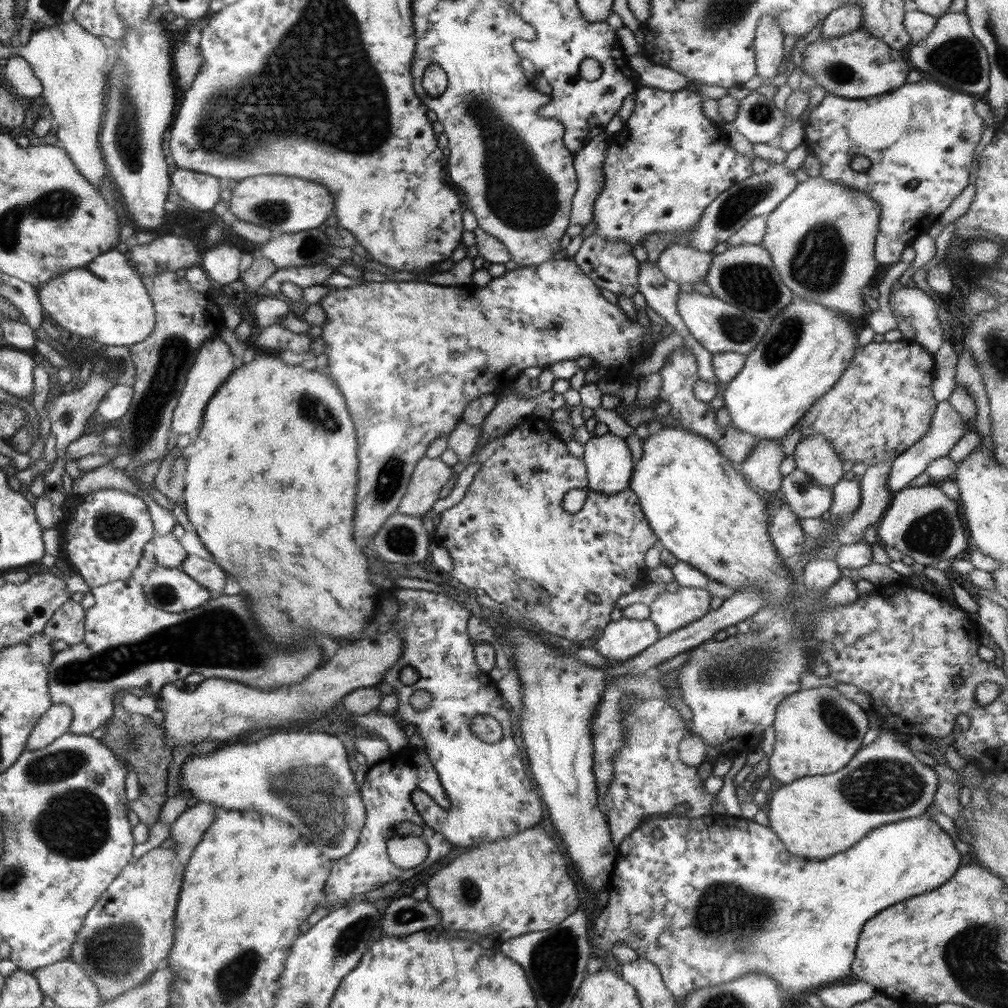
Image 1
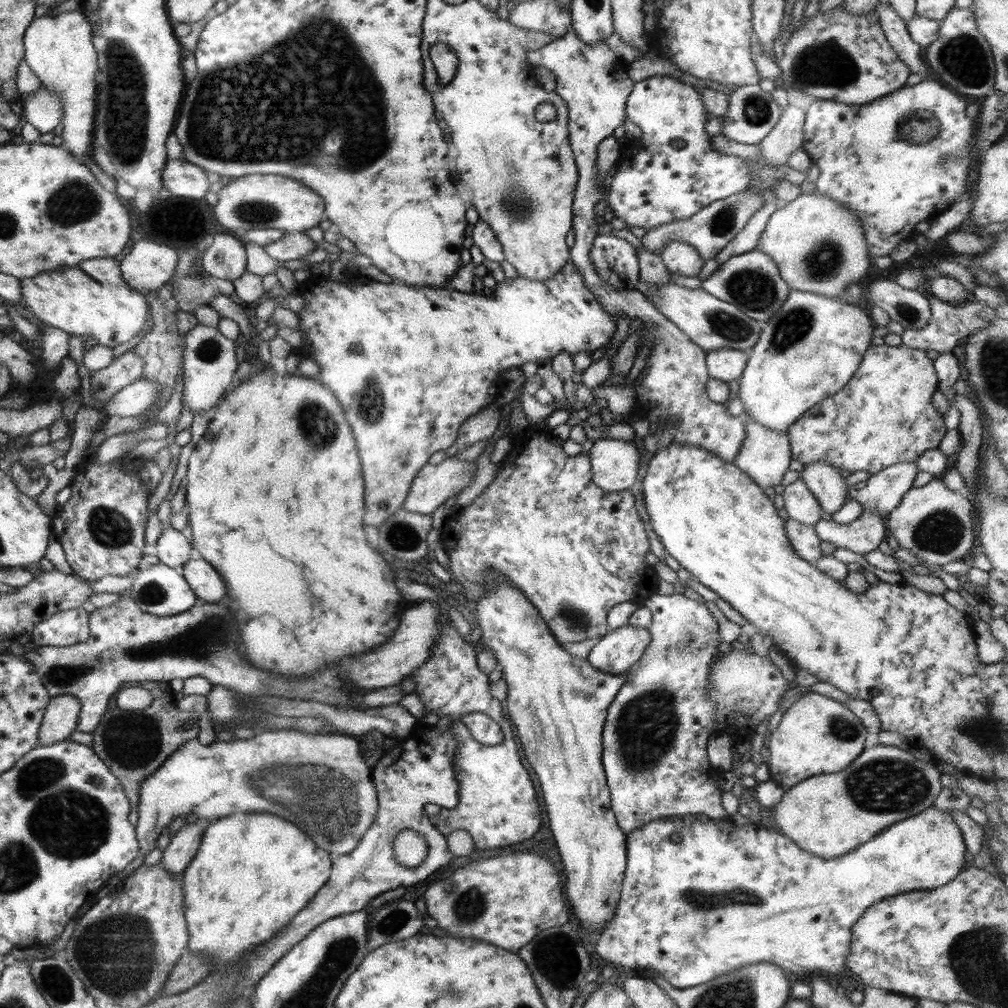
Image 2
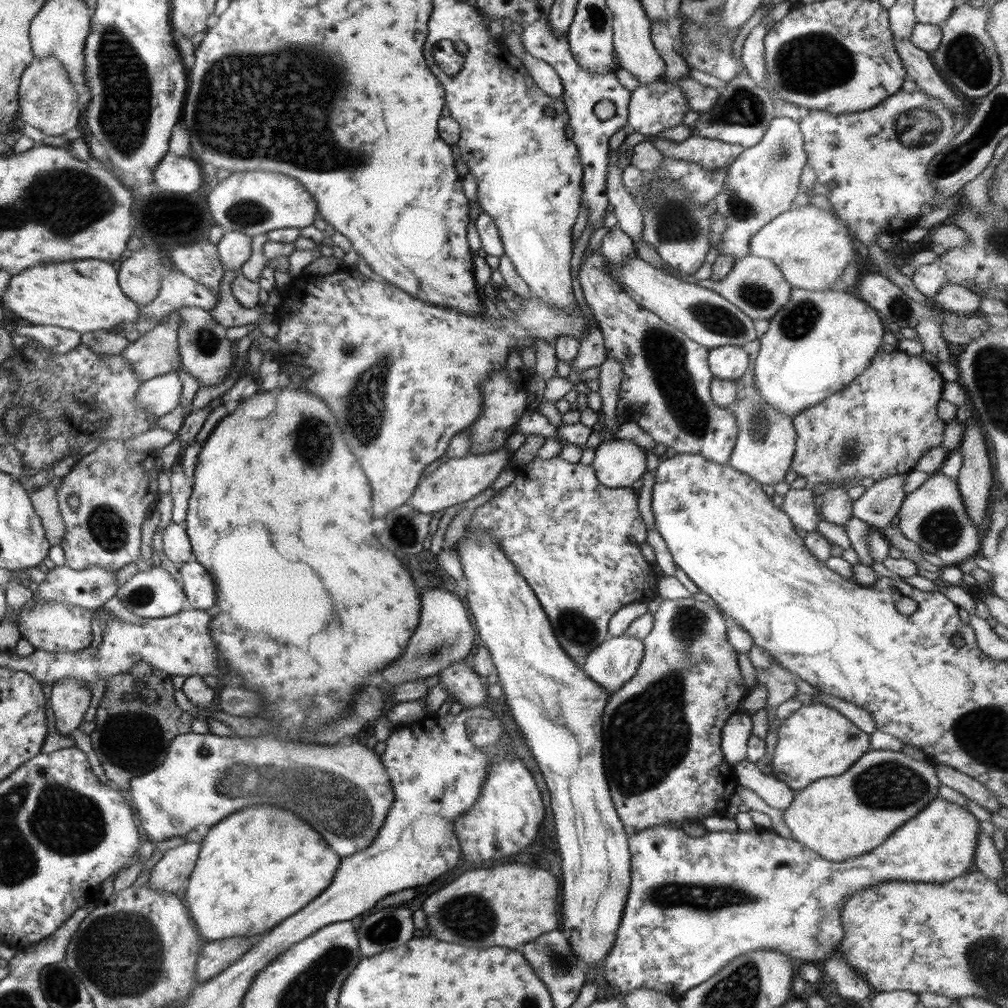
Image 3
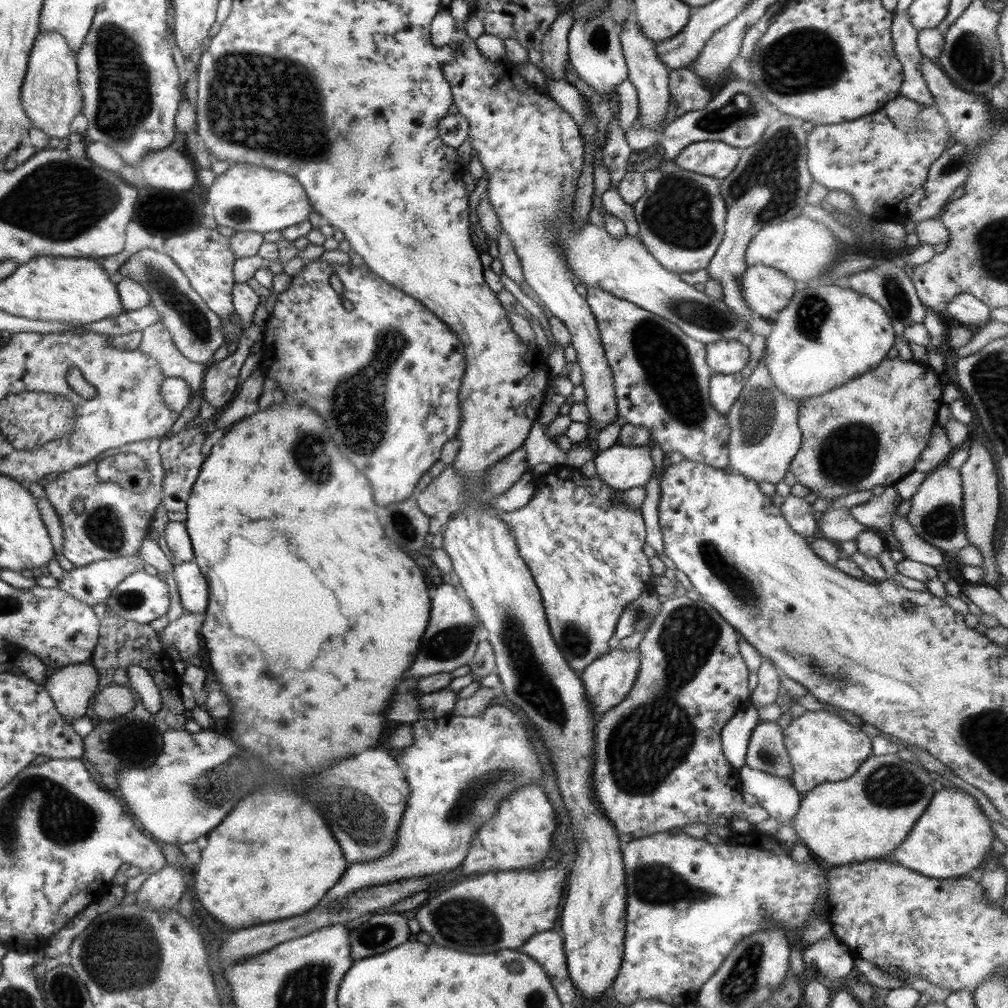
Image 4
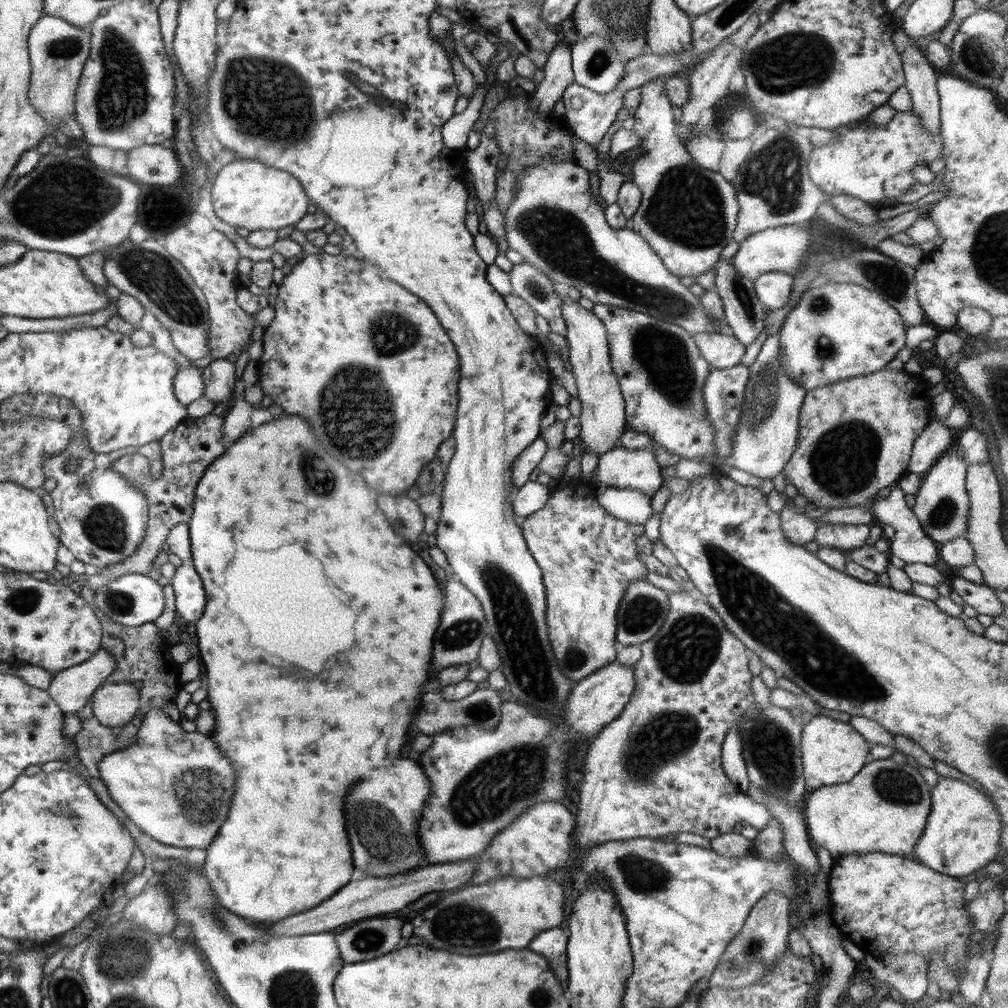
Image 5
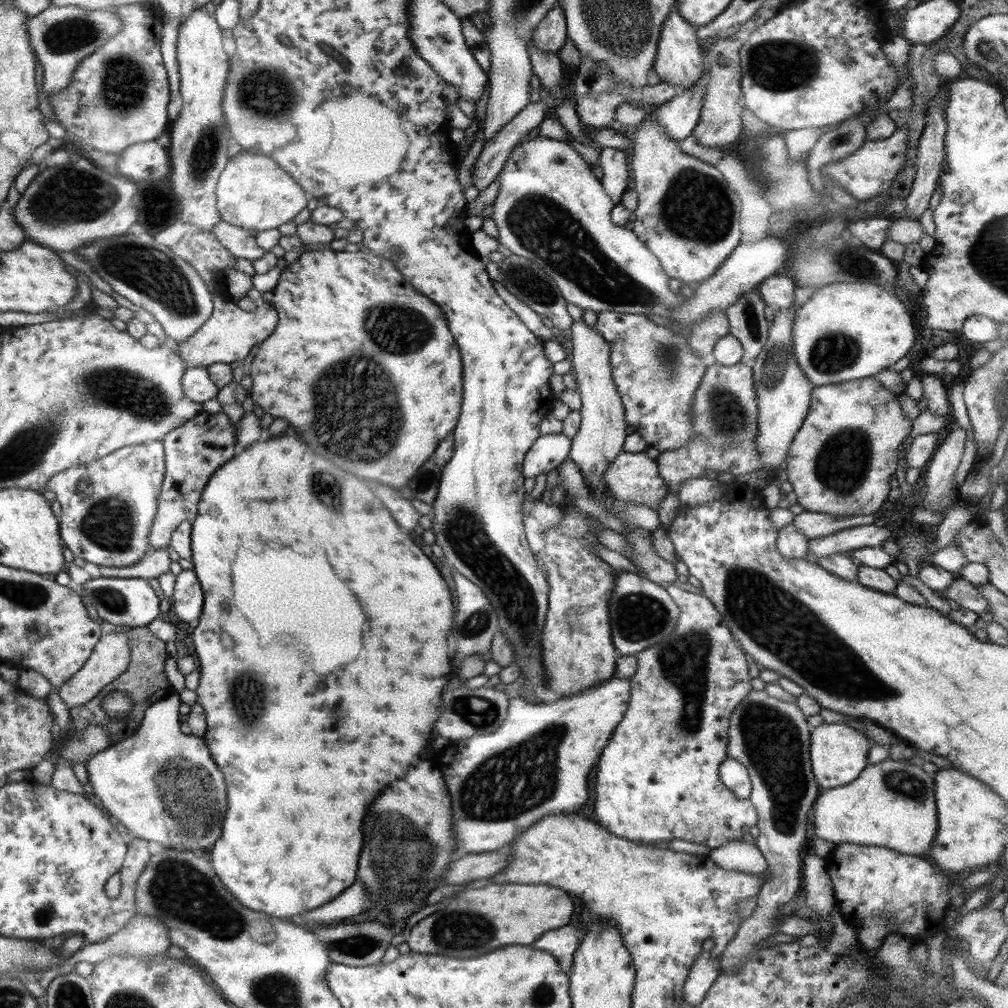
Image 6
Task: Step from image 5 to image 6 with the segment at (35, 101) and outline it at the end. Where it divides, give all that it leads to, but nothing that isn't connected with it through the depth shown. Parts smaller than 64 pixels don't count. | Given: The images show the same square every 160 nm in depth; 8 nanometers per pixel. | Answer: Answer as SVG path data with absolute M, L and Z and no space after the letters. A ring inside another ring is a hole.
M50 5L46 10L36 14L28 22L30 43L38 62L43 68L43 90L49 99L50 95L68 88L72 82L78 63L86 56L93 54L98 47L114 39L122 29L114 9L92 10L86 12L78 6L58 7Z

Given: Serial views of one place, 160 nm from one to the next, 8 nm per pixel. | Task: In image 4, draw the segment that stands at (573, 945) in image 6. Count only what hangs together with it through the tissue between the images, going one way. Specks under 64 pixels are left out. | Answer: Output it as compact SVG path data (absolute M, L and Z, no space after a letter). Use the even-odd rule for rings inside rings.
M556 931L537 932L520 948L542 965L562 1006L575 1000L577 990L569 978L563 940Z

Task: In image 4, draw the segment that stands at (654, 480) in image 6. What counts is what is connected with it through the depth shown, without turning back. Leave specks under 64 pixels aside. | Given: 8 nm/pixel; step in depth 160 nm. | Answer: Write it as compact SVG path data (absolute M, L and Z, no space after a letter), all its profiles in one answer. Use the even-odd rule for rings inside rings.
M615 444L594 458L596 476L618 492L646 487L656 466L652 466L649 446L627 447Z

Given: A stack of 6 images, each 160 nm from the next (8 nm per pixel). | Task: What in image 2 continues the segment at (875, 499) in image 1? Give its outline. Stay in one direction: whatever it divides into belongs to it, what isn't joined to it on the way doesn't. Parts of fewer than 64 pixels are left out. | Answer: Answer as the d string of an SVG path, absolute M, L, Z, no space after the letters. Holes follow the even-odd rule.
M863 511L858 519L842 525L825 517L814 525L820 541L831 542L837 548L847 548L856 554L866 555L878 550L880 542L887 540L886 518Z

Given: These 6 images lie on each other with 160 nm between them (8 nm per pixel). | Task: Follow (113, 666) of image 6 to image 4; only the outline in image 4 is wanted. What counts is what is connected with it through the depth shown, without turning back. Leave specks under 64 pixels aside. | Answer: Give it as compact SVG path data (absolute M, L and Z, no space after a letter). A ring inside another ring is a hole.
M90 661L59 667L43 684L58 712L70 724L85 716L96 686L98 671Z

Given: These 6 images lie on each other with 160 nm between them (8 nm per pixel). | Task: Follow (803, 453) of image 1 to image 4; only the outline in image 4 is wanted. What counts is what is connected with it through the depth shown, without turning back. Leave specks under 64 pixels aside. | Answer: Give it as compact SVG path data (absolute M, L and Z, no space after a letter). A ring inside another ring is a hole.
M844 508L824 512L817 524L821 537L837 543L854 541L862 531L867 529L852 517L850 510Z

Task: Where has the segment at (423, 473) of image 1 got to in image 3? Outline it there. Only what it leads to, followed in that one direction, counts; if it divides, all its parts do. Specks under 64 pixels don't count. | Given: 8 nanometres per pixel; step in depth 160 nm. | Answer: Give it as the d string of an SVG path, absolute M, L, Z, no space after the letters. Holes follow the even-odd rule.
M500 449L482 455L469 453L464 457L447 459L430 475L421 477L409 504L422 514L440 515L446 508L467 502L488 489L500 472L513 463L513 454L508 449Z

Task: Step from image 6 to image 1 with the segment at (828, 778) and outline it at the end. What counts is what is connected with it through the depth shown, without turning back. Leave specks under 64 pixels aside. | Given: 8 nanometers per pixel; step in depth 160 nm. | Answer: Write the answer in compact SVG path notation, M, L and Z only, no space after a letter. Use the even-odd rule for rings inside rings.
M826 685L800 689L787 696L776 707L773 725L776 738L766 773L782 784L790 784L802 777L830 775L846 767L869 730L869 718L857 703Z

